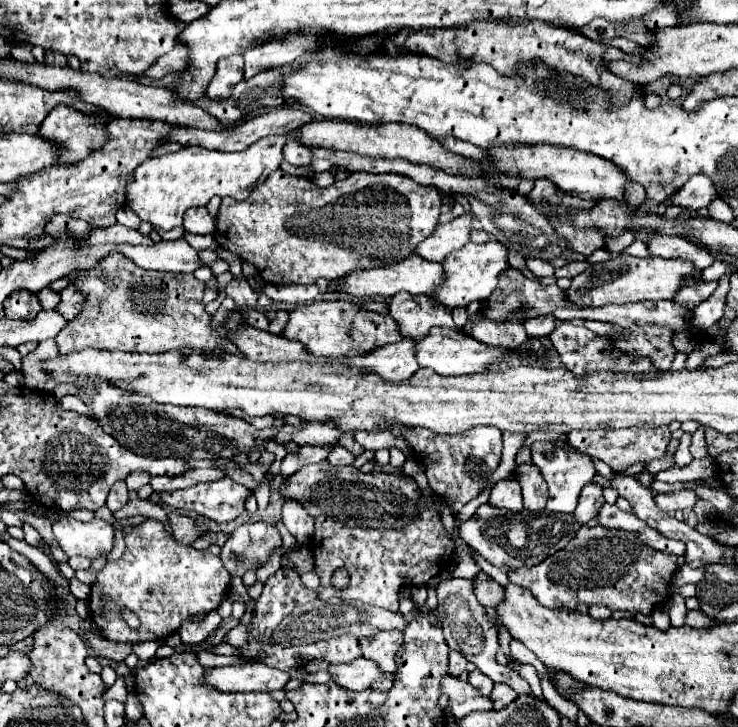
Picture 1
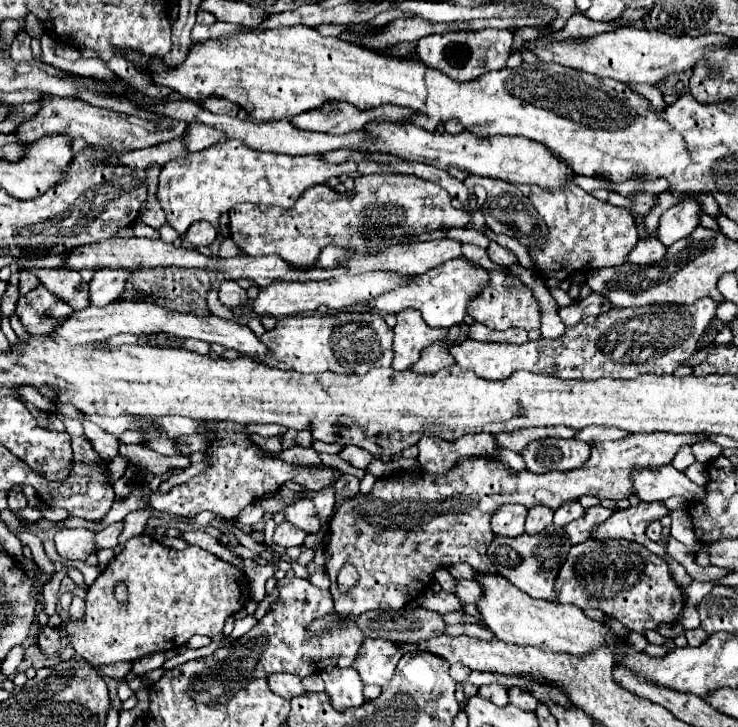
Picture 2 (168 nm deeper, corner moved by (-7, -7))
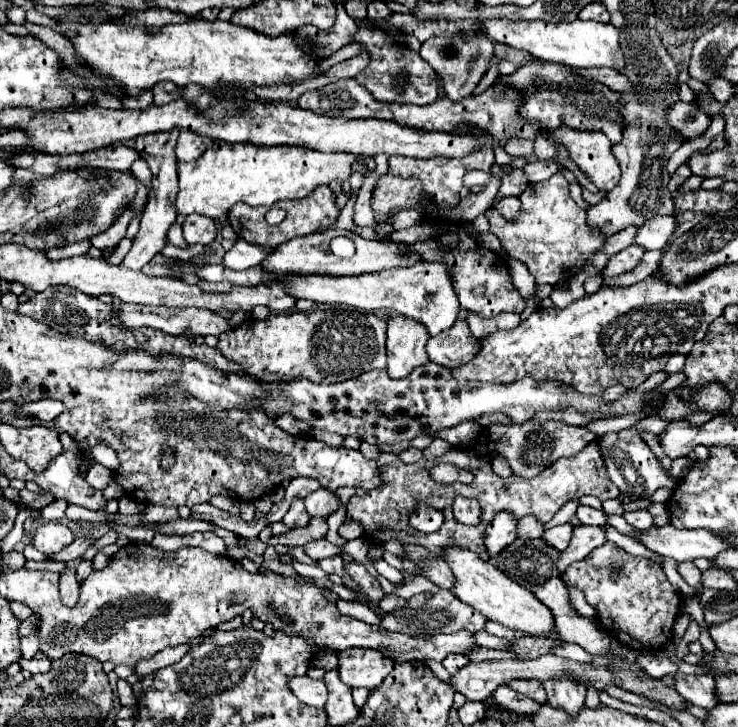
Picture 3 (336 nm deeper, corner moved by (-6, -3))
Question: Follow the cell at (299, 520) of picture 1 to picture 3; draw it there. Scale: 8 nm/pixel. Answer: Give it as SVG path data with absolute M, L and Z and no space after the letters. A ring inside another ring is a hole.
M320 488L320 490L312 492L310 496L304 498L304 504L306 504L308 514L316 516L316 518L328 518L330 514L334 514L338 510L338 498L328 488Z

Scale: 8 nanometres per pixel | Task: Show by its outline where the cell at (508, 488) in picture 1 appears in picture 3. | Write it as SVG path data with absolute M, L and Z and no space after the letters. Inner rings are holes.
M500 512L488 526L484 536L484 546L488 556L498 556L502 548L516 540L516 518L510 512Z

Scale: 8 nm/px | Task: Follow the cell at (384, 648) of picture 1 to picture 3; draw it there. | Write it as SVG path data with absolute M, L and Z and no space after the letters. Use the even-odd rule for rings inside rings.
M348 648L346 652L338 652L338 674L344 684L350 684L350 688L374 690L392 672L392 668L394 668L394 662L386 656L382 656L382 652L378 652L378 650Z

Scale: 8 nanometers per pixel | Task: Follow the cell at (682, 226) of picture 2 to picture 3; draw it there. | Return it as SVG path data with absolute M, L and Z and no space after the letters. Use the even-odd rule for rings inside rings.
M654 216L654 220L646 220L646 224L638 228L634 244L642 246L644 250L662 250L670 240L674 228L676 228L674 216Z

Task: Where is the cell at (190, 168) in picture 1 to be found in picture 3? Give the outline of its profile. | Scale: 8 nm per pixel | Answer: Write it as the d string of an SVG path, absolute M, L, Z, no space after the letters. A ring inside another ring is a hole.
M216 142L216 150L208 148L194 162L178 162L180 190L176 196L178 214L202 214L218 220L236 202L250 206L272 206L286 198L304 198L316 186L330 184L332 180L348 180L354 172L352 166L362 164L362 174L370 174L376 168L374 158L354 156L344 152L318 152L302 146L254 146L250 142Z

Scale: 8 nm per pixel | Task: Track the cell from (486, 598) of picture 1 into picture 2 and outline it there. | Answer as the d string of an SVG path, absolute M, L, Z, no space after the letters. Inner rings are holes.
M459 580L455 594L465 602L465 604L477 604L483 598L483 586L475 580Z

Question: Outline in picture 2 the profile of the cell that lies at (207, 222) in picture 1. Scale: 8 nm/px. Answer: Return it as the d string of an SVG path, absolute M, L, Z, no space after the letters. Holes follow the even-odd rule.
M203 220L203 222L191 224L191 228L185 234L185 240L189 240L193 246L209 246L213 244L215 236L217 236L217 228Z

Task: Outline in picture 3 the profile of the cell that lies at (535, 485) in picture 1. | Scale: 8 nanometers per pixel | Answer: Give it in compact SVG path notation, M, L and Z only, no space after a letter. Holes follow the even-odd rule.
M524 516L524 518L518 520L518 526L516 526L518 538L522 538L522 540L540 538L542 532L544 532L544 528L542 528L542 524L534 516Z

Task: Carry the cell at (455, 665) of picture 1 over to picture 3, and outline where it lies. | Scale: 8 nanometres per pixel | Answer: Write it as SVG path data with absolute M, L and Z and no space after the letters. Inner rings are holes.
M450 654L450 656L446 656L446 660L442 660L442 666L450 672L450 674L454 674L454 672L458 672L462 666L466 666L470 660L466 658L466 656L462 656L462 654Z

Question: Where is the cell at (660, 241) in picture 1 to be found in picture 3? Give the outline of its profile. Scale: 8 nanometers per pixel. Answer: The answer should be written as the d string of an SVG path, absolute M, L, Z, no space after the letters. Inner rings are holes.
M632 244L632 246L628 246L628 248L624 248L622 252L614 254L614 256L608 260L606 268L602 270L602 276L604 276L604 278L614 278L614 276L626 274L626 272L630 272L632 268L636 268L636 264L642 260L642 256L644 256L644 250L642 250L640 246L636 246L636 244Z

